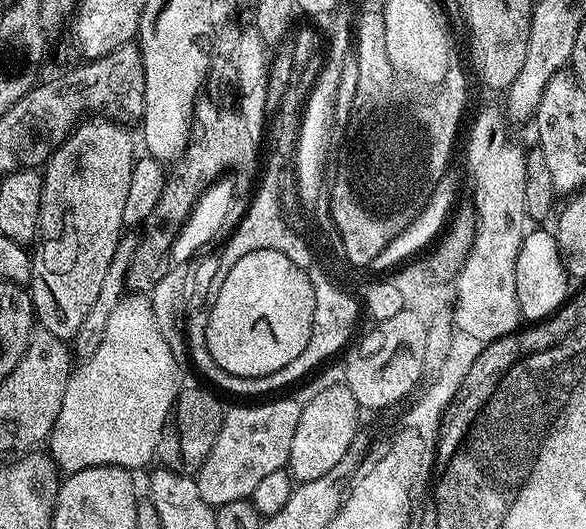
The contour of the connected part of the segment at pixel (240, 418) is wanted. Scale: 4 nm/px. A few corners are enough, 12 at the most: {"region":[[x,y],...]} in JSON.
{"region":[[301,401],[244,402],[195,473],[210,505],[287,465]]}

